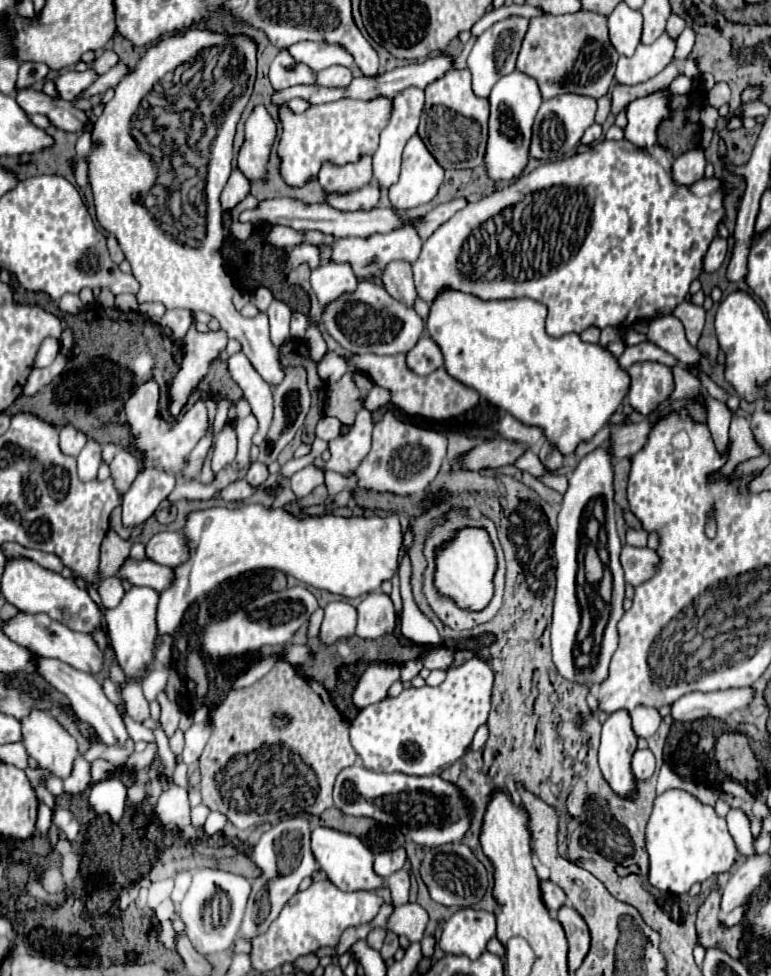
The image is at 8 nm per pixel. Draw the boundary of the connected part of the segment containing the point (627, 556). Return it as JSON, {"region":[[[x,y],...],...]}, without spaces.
{"region":[[[623,546],[621,566],[625,570],[627,584],[639,586],[641,582],[649,580],[655,574],[655,564],[657,564],[657,554],[653,550]]]}

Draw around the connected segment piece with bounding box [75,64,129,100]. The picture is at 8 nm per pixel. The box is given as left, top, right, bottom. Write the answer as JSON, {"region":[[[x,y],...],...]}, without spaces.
{"region":[[[117,64],[113,66],[107,74],[99,76],[87,90],[83,90],[75,100],[85,100],[85,98],[91,98],[91,96],[97,96],[97,94],[103,94],[107,88],[115,88],[119,84],[119,80],[129,72],[129,68],[125,68],[125,64]]]}

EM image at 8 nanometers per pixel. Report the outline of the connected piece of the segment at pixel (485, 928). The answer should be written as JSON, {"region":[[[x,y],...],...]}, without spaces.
{"region":[[[477,908],[457,910],[443,926],[439,948],[445,954],[465,954],[479,958],[489,938],[495,936],[495,914]]]}

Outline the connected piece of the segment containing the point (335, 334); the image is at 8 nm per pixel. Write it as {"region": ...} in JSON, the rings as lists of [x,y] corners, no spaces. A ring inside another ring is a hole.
{"region":[[[359,280],[355,292],[341,294],[337,300],[329,302],[321,312],[321,324],[325,332],[333,340],[337,340],[339,346],[345,348],[347,352],[351,354],[373,352],[385,356],[409,352],[417,344],[425,328],[425,322],[413,308],[391,298],[387,290],[373,280]]]}

